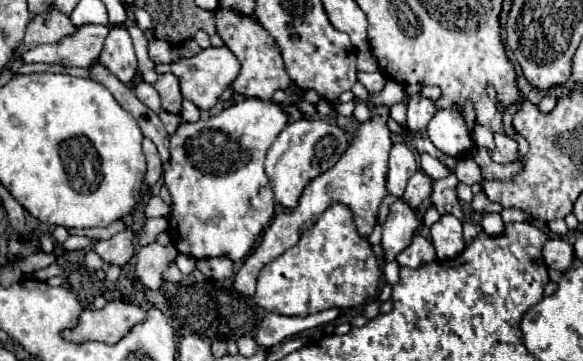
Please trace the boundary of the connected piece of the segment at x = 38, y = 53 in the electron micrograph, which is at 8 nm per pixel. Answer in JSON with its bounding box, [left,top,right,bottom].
[21,26,107,66]

